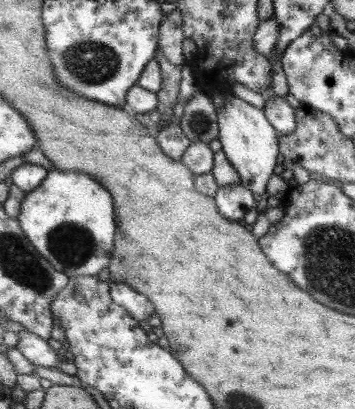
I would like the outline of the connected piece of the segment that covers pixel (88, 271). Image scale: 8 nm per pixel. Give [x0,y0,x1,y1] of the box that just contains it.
[19,171,116,277]

